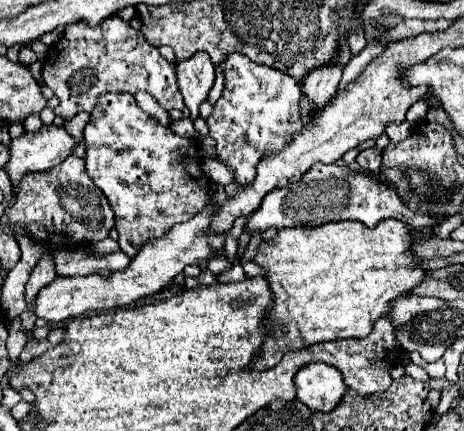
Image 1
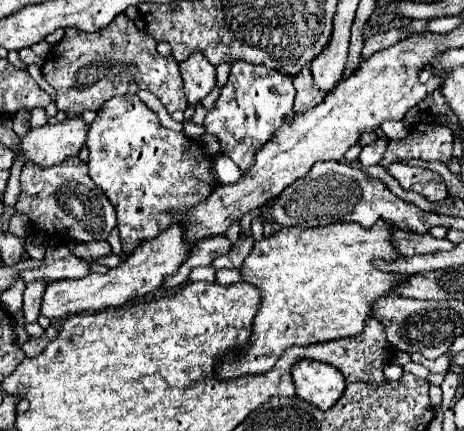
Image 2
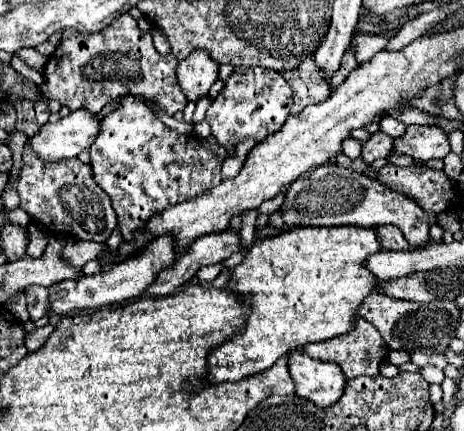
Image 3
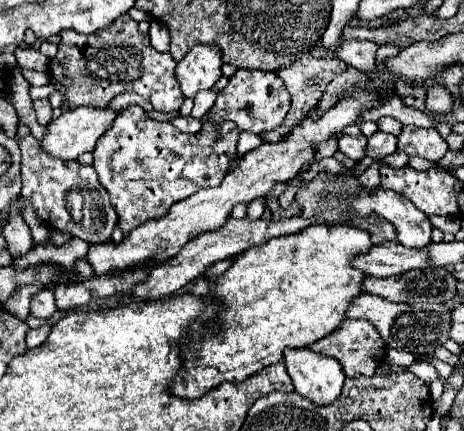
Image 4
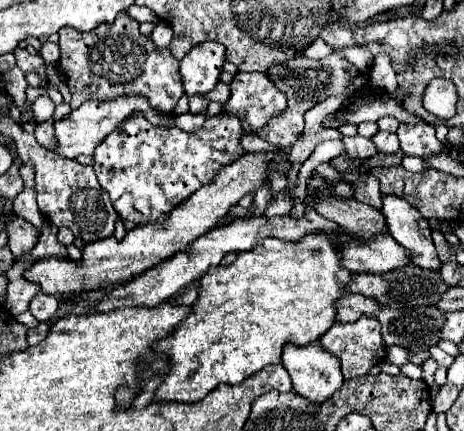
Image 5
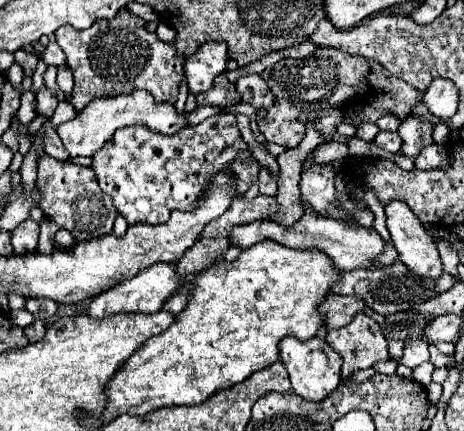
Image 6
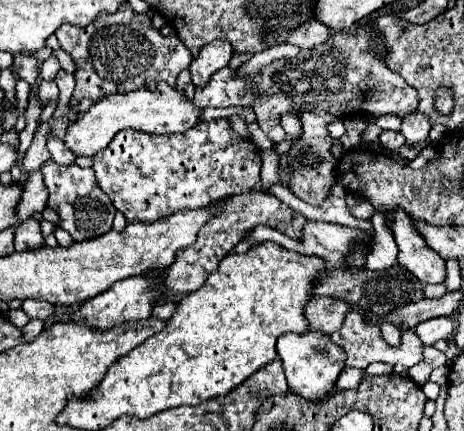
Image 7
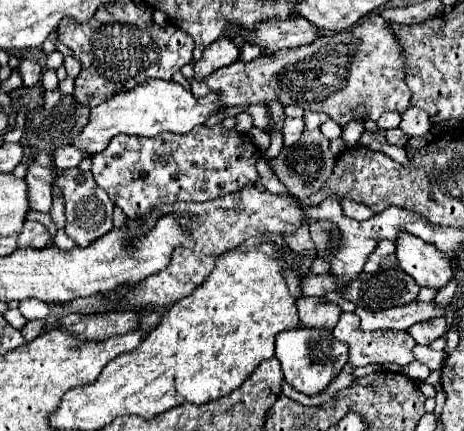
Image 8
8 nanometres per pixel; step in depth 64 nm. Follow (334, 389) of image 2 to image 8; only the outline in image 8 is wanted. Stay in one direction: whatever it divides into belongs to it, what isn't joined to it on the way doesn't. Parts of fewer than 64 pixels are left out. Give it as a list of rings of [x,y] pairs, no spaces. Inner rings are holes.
[[[292,328],[276,336],[276,354],[282,366],[284,380],[298,392],[316,396],[320,394],[348,362],[348,344],[334,338],[332,330],[326,328]]]

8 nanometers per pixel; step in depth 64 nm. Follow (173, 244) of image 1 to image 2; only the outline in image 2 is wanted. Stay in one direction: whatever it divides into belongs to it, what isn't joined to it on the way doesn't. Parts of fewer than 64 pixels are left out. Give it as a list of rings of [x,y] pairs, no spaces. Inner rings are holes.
[[[172,224],[168,230],[160,232],[160,236],[152,240],[144,240],[144,244],[140,244],[140,248],[132,252],[132,256],[126,256],[126,260],[120,266],[110,268],[106,274],[92,272],[78,280],[50,282],[42,300],[42,314],[46,318],[60,320],[60,318],[68,318],[72,314],[80,314],[88,310],[98,312],[106,308],[118,308],[118,306],[128,304],[134,298],[142,298],[144,294],[154,292],[162,284],[162,280],[174,274],[190,254],[192,246],[184,240],[184,230],[186,228],[180,224]]]

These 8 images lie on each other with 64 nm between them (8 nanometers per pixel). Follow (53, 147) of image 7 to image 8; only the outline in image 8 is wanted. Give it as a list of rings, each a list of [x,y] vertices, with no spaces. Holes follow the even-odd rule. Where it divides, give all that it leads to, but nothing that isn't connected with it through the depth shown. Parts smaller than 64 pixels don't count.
[[[72,146],[58,148],[56,154],[58,154],[58,156],[56,156],[54,164],[56,164],[58,168],[62,168],[62,170],[74,168],[74,166],[78,166],[84,158],[88,158],[88,152],[80,152],[80,148],[72,148]]]

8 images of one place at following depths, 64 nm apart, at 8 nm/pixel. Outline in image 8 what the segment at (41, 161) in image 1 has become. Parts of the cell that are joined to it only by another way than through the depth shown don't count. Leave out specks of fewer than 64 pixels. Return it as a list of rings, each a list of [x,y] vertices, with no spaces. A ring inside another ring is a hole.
[[[148,80],[148,84],[138,84],[136,88],[128,92],[120,92],[106,100],[104,104],[92,108],[90,122],[80,132],[78,138],[74,138],[74,146],[88,150],[92,154],[102,152],[108,142],[116,134],[134,134],[134,136],[156,136],[160,132],[176,132],[186,134],[194,126],[204,124],[210,114],[224,108],[220,104],[218,96],[204,96],[204,100],[196,100],[190,90],[180,86],[178,82],[166,82],[166,80]]]

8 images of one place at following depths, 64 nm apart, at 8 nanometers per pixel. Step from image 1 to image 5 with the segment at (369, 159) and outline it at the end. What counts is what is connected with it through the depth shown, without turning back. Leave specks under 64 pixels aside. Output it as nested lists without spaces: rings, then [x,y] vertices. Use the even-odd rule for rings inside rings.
[[[378,132],[376,136],[372,136],[372,142],[376,144],[376,148],[384,154],[394,154],[400,150],[400,142],[398,142],[398,136],[396,134],[390,134],[390,132]]]

